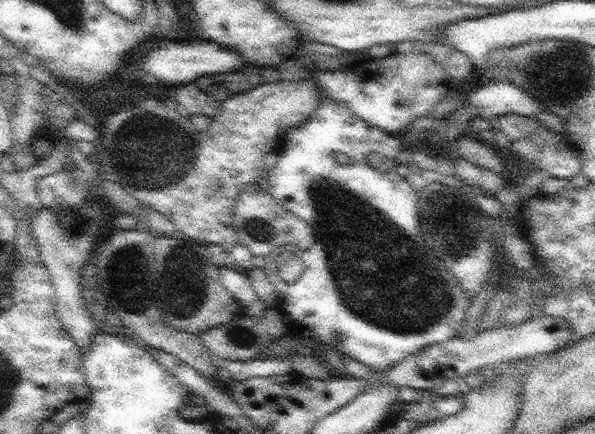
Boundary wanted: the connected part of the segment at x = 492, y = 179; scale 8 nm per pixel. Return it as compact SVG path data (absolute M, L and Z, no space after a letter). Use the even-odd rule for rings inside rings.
M459 158L453 160L453 163L461 186L477 187L495 193L509 185L497 172L481 168L481 166L469 162L469 159Z

